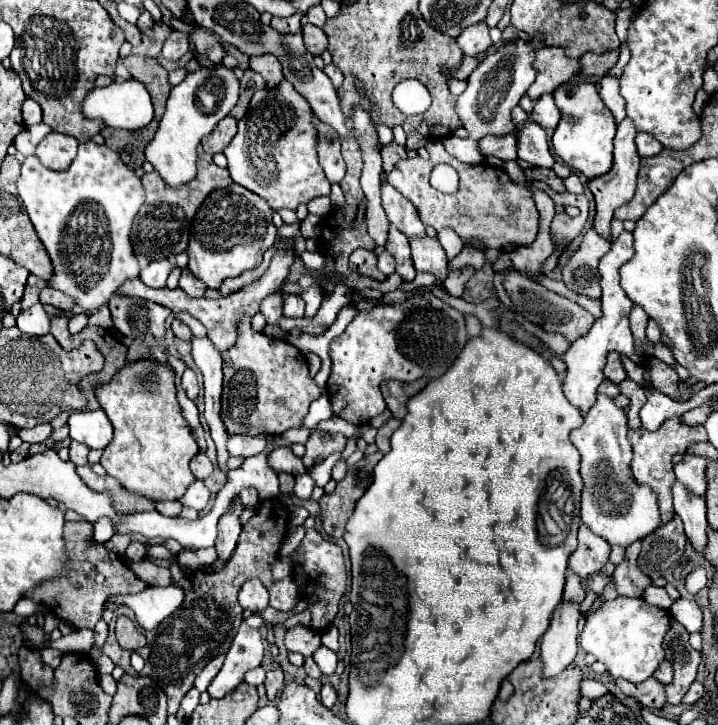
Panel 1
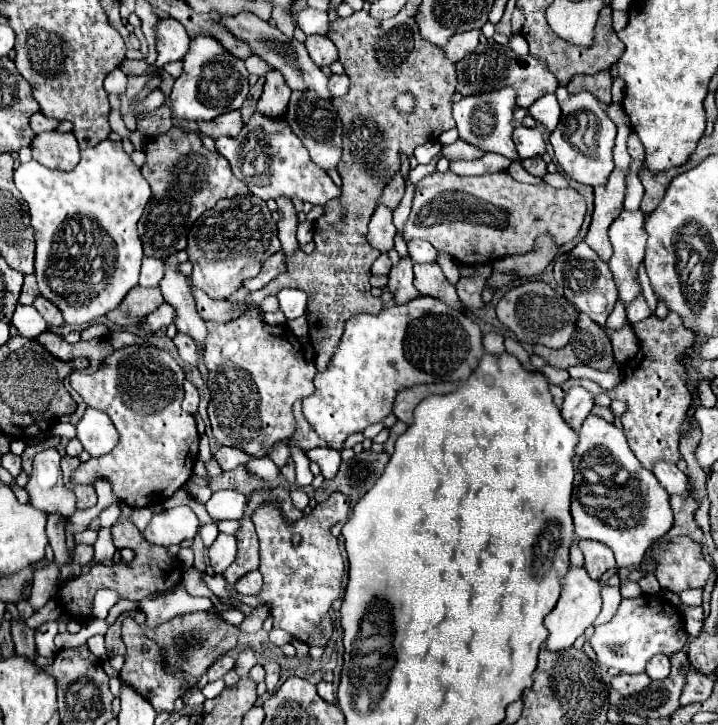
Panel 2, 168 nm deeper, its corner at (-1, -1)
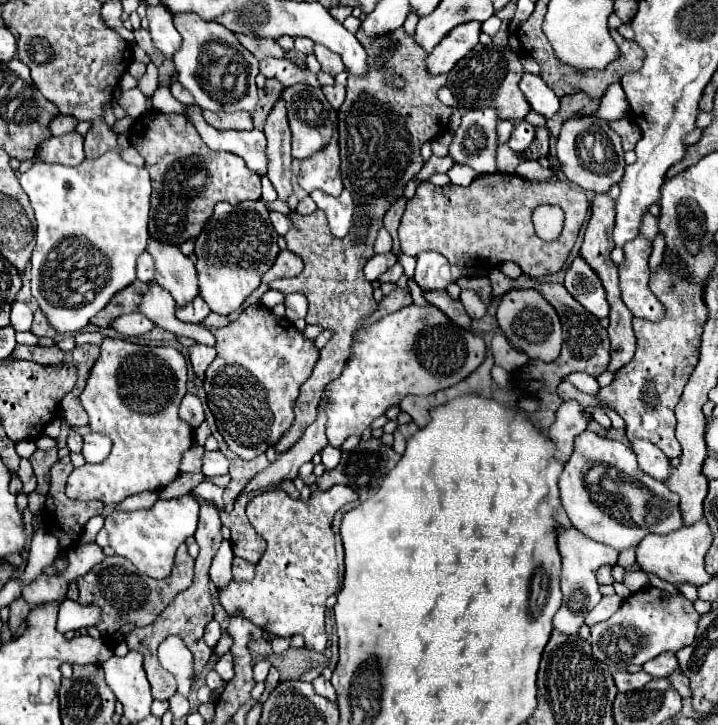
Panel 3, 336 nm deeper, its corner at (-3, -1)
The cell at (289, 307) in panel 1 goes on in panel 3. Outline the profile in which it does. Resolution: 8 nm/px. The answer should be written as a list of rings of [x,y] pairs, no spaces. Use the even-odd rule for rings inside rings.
[[[299,292],[287,294],[285,296],[285,308],[287,308],[287,318],[293,322],[297,318],[305,318],[307,314],[307,298]]]

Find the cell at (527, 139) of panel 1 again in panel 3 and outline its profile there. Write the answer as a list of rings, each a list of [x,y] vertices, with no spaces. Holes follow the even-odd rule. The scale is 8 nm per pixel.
[[[517,120],[515,122],[515,130],[513,130],[513,134],[511,134],[507,144],[517,154],[523,154],[533,140],[535,140],[535,128],[531,124],[527,124],[525,120]]]

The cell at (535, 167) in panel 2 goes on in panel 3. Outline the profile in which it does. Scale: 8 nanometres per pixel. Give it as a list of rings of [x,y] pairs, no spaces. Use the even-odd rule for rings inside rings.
[[[537,128],[537,136],[535,136],[535,142],[525,150],[525,158],[527,160],[539,160],[543,156],[547,156],[549,152],[549,132],[547,128]]]

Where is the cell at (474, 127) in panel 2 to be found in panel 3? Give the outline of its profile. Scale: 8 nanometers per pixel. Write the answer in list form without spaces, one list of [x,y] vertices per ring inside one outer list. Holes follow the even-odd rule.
[[[495,108],[465,110],[455,132],[455,140],[449,146],[449,154],[455,158],[455,162],[475,168],[477,174],[497,172],[497,124],[499,114]]]

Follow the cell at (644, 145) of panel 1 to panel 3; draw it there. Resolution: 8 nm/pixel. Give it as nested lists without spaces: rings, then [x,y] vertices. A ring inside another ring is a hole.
[[[621,118],[621,120],[615,120],[611,122],[611,128],[621,136],[621,142],[623,142],[623,150],[633,150],[635,144],[639,142],[641,134],[639,134],[639,126],[635,126],[635,122],[627,120],[627,118]]]

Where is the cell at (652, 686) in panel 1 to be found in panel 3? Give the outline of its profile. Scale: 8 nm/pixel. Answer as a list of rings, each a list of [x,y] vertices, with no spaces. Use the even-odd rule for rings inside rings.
[[[621,670],[621,672],[615,672],[613,680],[615,680],[615,686],[619,688],[619,692],[631,692],[631,690],[643,688],[651,680],[651,676],[647,672],[643,672],[643,670],[639,670],[635,674]]]

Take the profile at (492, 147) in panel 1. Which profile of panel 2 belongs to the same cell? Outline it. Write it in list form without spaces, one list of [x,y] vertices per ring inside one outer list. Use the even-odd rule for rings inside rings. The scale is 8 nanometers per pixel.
[[[457,140],[457,142],[449,144],[449,146],[443,146],[441,154],[449,162],[455,162],[455,160],[477,160],[477,158],[483,156],[483,152],[479,148],[467,144],[467,142],[461,142],[461,140]]]

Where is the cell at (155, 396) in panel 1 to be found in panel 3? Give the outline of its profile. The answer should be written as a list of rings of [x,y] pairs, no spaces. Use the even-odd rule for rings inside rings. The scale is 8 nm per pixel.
[[[105,338],[101,354],[91,368],[81,404],[89,414],[89,426],[111,434],[113,450],[101,464],[85,464],[75,468],[67,480],[67,496],[75,500],[101,500],[103,504],[119,502],[141,492],[163,490],[179,476],[183,454],[193,446],[193,428],[179,416],[179,404],[187,394],[185,358],[171,346],[139,346],[125,340]]]

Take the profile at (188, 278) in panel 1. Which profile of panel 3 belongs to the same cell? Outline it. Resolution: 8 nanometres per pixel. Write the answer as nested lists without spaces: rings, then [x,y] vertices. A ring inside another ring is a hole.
[[[197,296],[193,302],[189,302],[183,308],[177,308],[177,318],[183,322],[203,322],[209,314],[209,306],[201,296]]]

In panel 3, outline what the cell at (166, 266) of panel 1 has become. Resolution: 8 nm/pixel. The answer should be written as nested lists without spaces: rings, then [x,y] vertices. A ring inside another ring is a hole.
[[[149,252],[141,254],[139,256],[139,262],[137,262],[137,278],[141,282],[151,282],[155,278],[155,262],[151,258]]]

